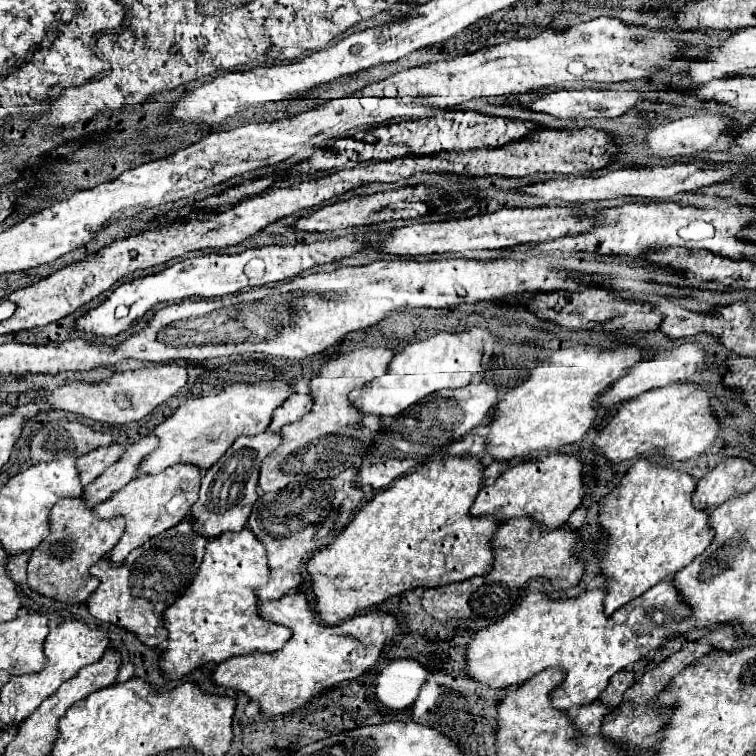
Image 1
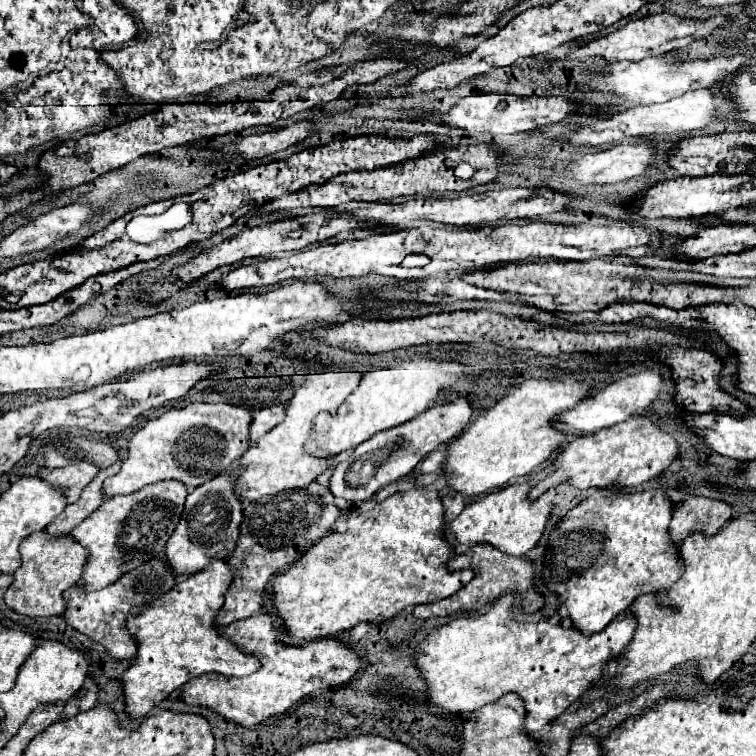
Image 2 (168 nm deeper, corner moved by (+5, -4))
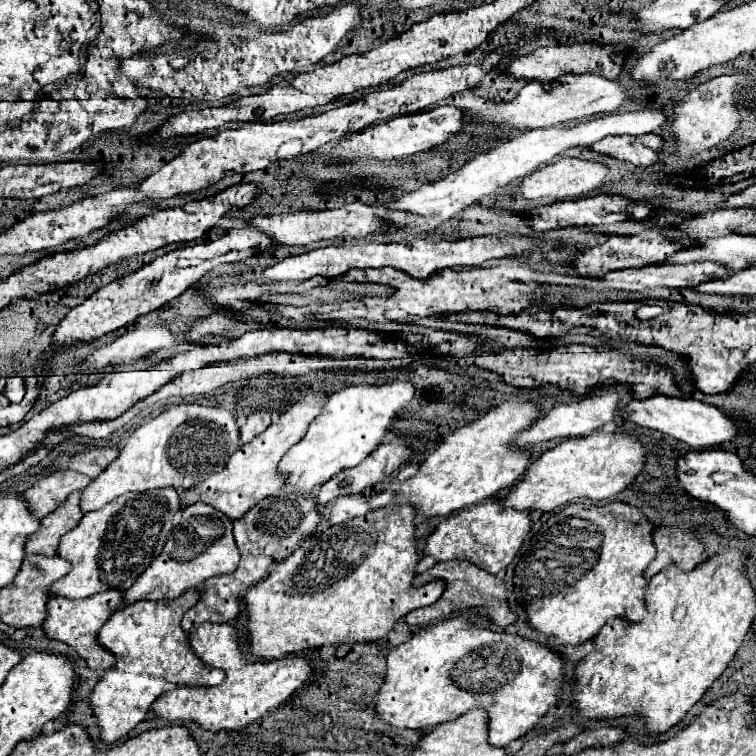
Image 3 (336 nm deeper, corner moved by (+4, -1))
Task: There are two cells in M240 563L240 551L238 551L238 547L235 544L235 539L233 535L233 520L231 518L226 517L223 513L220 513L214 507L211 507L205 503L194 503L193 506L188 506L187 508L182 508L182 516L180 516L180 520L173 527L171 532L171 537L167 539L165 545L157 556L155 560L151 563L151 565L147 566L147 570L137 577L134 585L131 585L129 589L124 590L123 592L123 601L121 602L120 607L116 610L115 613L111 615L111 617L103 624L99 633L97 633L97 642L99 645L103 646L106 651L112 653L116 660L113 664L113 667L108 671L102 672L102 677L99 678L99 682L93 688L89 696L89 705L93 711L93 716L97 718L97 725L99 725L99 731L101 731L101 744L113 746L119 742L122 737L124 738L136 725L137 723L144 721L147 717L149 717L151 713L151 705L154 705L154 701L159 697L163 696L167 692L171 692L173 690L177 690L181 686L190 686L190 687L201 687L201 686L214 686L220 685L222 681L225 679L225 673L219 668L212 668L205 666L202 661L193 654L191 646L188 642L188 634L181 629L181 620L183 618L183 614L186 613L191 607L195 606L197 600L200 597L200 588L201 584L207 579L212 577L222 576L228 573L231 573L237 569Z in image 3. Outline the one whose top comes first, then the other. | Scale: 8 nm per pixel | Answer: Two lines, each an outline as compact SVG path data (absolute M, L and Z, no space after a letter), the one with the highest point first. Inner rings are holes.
M194 503L182 508L182 516L173 527L171 537L147 570L137 577L134 585L123 592L118 610L139 600L171 600L182 597L186 591L198 588L212 577L222 576L237 569L240 551L235 544L233 520L205 503Z
M200 588L189 589L182 597L171 600L139 600L127 607L116 610L115 613L103 624L97 633L97 642L106 651L112 653L116 660L113 667L102 672L102 677L93 688L89 696L89 705L93 716L97 718L97 725L101 731L101 744L113 746L124 738L137 723L144 721L151 713L154 701L167 692L177 690L181 686L201 687L220 685L225 679L225 673L219 668L205 666L193 654L188 642L188 634L181 629L183 614L195 606L200 597Z

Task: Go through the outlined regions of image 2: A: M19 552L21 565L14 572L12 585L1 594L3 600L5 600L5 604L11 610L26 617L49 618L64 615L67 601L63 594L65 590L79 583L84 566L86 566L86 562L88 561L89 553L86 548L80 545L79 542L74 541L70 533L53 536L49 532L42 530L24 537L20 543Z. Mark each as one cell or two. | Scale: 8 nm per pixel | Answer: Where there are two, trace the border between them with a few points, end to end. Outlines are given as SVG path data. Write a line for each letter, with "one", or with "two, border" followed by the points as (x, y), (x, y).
A: one

